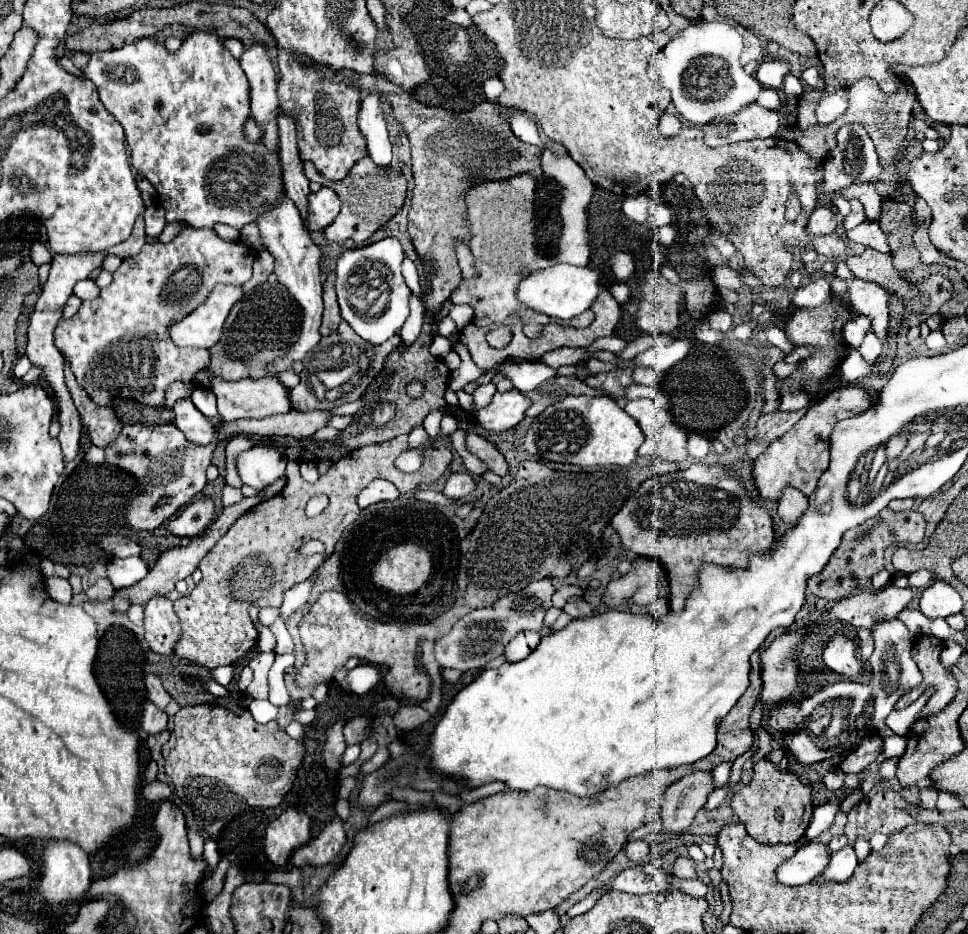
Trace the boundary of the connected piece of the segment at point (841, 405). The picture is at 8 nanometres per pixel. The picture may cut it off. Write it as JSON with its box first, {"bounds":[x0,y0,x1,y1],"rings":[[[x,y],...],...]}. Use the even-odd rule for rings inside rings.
{"bounds":[754,385,872,499],"rings":[[[848,385],[830,391],[822,399],[818,399],[806,415],[780,439],[772,441],[770,447],[756,459],[754,463],[754,481],[762,495],[762,499],[778,499],[780,491],[788,485],[800,489],[804,495],[810,495],[816,489],[820,475],[828,469],[828,439],[830,431],[840,419],[854,417],[864,413],[872,405],[872,399],[866,389],[858,385]]]}

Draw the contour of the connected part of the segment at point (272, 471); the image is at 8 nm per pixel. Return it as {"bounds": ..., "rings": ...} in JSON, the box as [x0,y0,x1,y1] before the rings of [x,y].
{"bounds":[238,447,286,491],"rings":[[[252,447],[238,457],[238,473],[244,485],[262,491],[266,485],[280,479],[286,471],[286,459],[268,447]]]}

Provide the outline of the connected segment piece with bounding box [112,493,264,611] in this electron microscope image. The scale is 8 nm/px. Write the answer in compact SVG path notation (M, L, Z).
M258 493L258 495L254 495L254 497L244 497L244 499L242 499L240 503L236 503L236 505L226 507L226 509L222 511L222 515L220 515L220 517L218 517L218 519L216 519L216 521L214 521L214 523L212 523L202 535L190 539L190 543L184 545L184 547L174 547L174 549L162 553L162 557L156 561L156 565L150 569L150 573L148 573L142 581L138 581L138 583L132 585L132 587L124 587L124 589L116 591L114 597L112 597L114 607L116 607L118 611L126 611L132 603L140 603L140 605L144 605L154 593L168 595L180 579L186 579L186 577L192 575L192 571L198 567L198 563L200 563L200 561L212 551L212 547L214 547L214 545L220 541L220 537L232 527L232 523L234 523L238 517L242 517L246 511L250 511L254 505L262 503L262 501L264 501L264 499L262 499L262 493Z

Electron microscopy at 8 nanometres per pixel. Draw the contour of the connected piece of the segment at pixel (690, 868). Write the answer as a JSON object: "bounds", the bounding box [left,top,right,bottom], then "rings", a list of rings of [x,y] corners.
{"bounds":[672,857,696,879],"rings":[[[678,857],[674,867],[672,867],[672,873],[680,879],[694,879],[696,877],[696,865],[692,859],[686,859],[686,857]]]}

